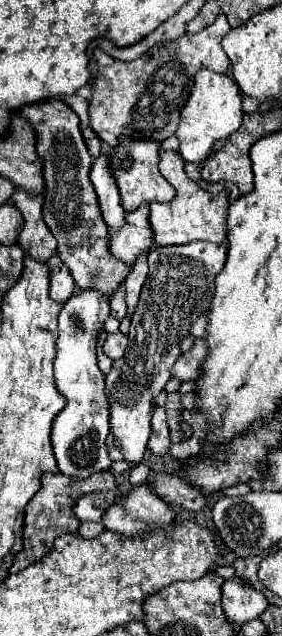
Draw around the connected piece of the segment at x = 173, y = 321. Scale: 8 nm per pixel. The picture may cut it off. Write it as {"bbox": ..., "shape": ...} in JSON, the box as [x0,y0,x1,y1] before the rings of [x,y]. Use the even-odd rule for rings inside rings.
{"bbox":[105,243,225,465],"shape":[[[187,243],[187,245],[169,245],[169,247],[157,247],[149,253],[149,275],[141,289],[139,305],[131,319],[129,329],[129,345],[127,353],[113,363],[113,369],[105,377],[105,393],[111,405],[111,433],[119,437],[119,445],[125,453],[125,459],[133,465],[143,461],[143,455],[147,451],[147,441],[151,435],[151,413],[155,409],[155,397],[165,387],[165,383],[171,379],[171,367],[181,357],[181,339],[189,337],[189,329],[193,321],[201,315],[209,313],[211,299],[215,293],[215,277],[225,265],[225,245],[215,243]]]}

